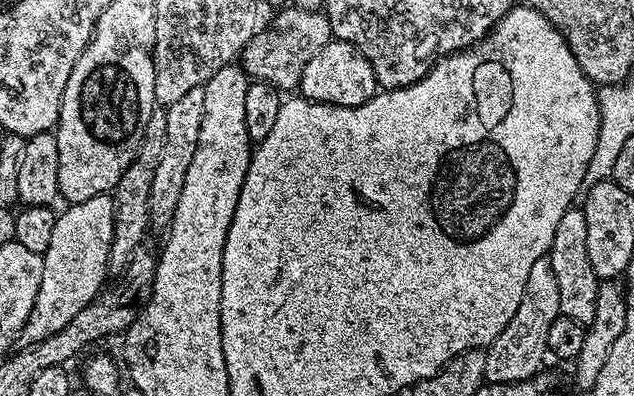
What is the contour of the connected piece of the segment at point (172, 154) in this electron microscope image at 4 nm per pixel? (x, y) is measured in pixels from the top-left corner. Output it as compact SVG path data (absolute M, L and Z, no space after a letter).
M202 87L188 90L177 102L165 105L168 123L164 134L164 151L160 154L160 163L156 175L152 178L152 198L150 206L150 228L169 229L180 202L180 190L184 190L184 176L188 166L192 166L192 157L196 155L196 146L200 142L200 122L204 122L204 90Z

